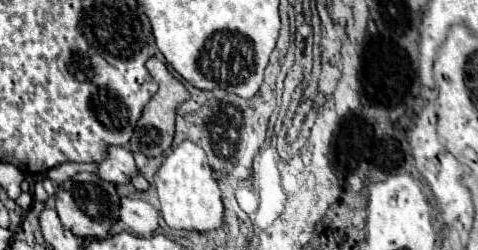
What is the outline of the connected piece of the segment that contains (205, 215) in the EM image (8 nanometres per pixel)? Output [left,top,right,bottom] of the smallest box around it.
[154,141,222,231]

